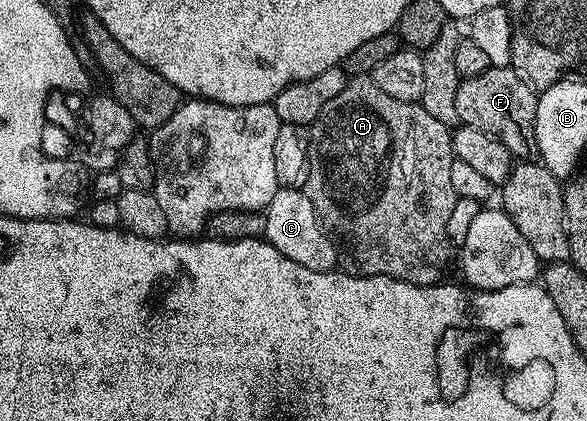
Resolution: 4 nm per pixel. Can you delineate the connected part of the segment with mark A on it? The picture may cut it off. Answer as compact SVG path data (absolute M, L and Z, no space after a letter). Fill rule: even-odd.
M367 75L347 80L344 91L340 91L340 95L336 95L336 99L332 99L332 103L328 103L328 107L324 107L313 125L309 126L308 136L310 165L306 168L304 192L312 203L312 211L317 215L322 230L332 238L338 248L341 268L355 277L391 277L413 285L439 284L445 278L442 276L449 271L450 264L453 261L455 264L456 261L455 242L446 234L452 207L459 199L452 187L452 163L456 158L451 130L444 123L440 123L440 119L432 119L432 115L428 115L428 111L424 111L418 101L401 101L392 99L392 95L384 95L384 91L376 87L373 76Z

